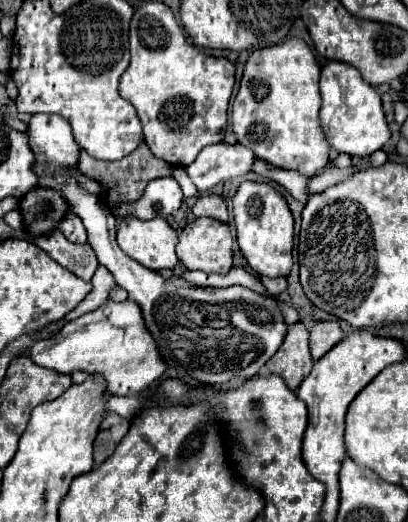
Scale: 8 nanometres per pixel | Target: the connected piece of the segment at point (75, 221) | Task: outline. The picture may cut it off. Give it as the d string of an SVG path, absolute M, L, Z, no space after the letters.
M66 214L66 218L58 224L58 230L74 244L86 244L88 242L88 232L82 224L82 220L76 214Z

